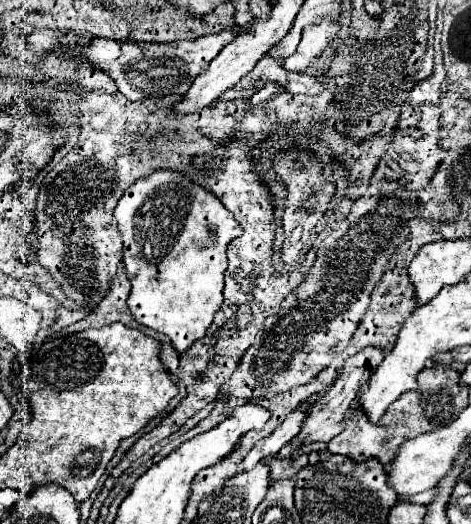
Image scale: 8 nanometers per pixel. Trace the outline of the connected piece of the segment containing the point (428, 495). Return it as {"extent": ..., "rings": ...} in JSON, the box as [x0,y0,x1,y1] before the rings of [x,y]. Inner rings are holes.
{"extent":[398,489,437,505],"rings":[[[429,489],[429,491],[424,491],[408,498],[399,497],[398,501],[408,501],[411,503],[427,505],[433,500],[433,497],[435,497],[435,493],[437,493],[437,489]]]}

